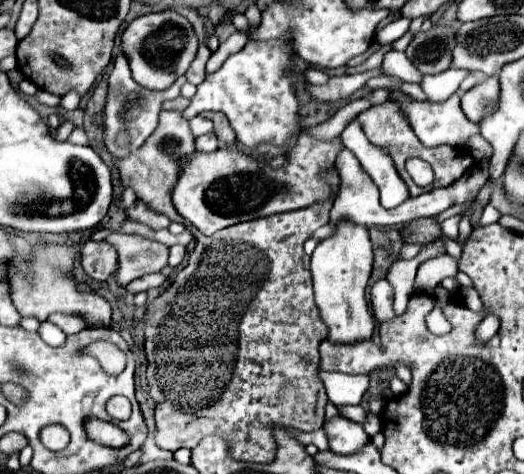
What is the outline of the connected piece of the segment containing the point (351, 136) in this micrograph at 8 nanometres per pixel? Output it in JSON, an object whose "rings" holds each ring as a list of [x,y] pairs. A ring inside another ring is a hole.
{"rings":[[[358,119],[350,121],[348,127],[342,131],[342,141],[356,155],[362,169],[372,177],[372,181],[380,189],[382,207],[386,207],[386,209],[398,207],[402,201],[406,201],[410,197],[408,187],[396,173],[396,167],[394,167],[394,161],[392,161],[388,149],[372,145],[366,139]]]}

